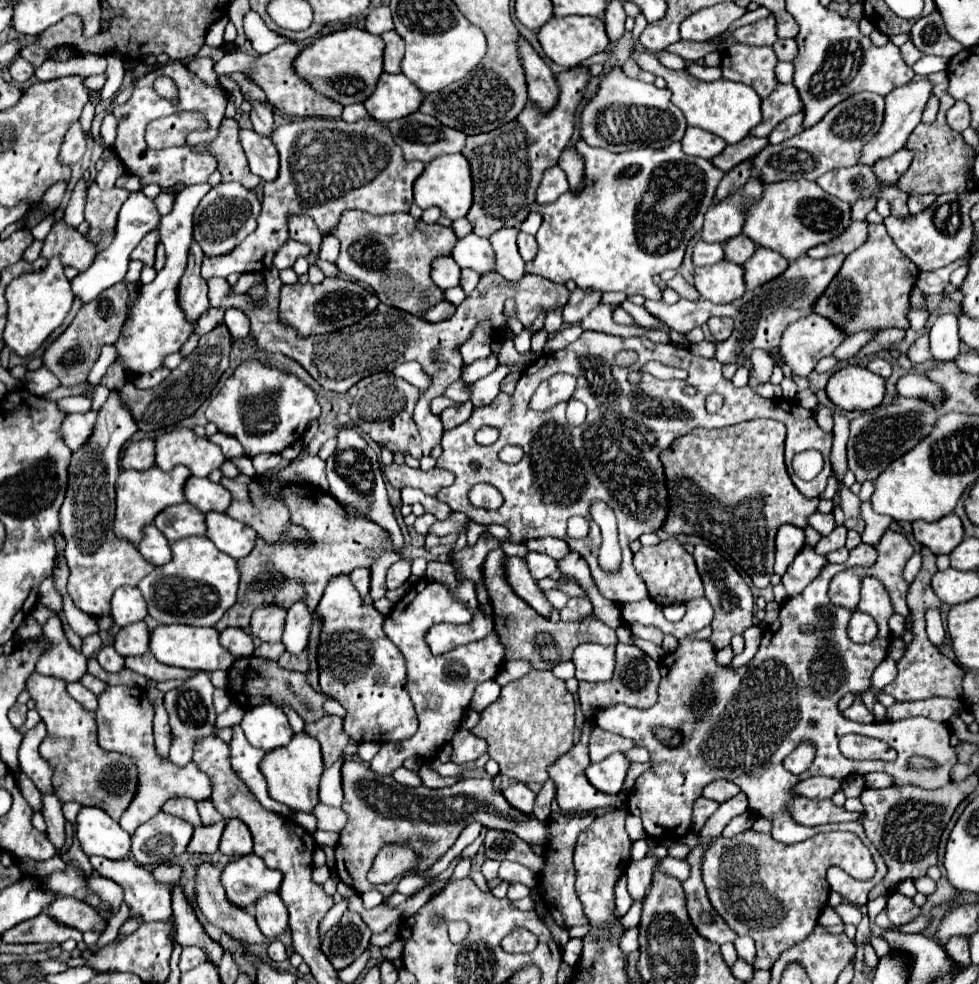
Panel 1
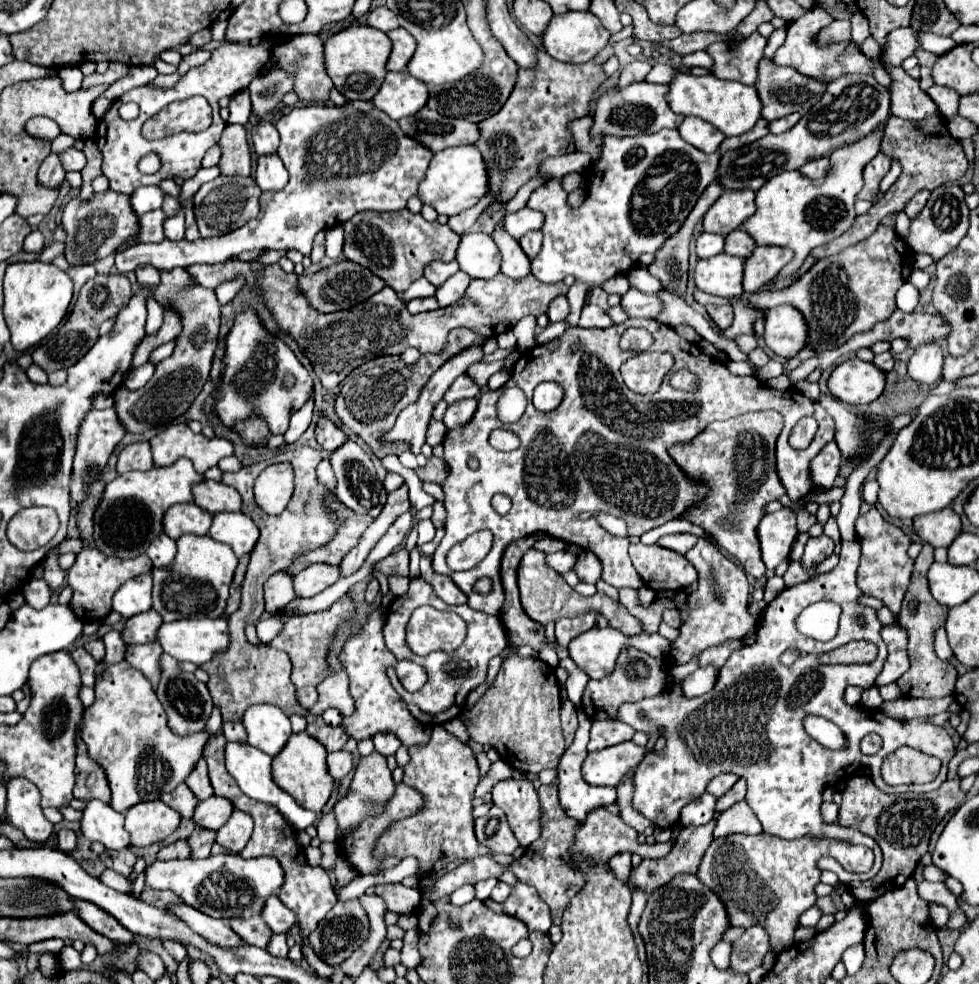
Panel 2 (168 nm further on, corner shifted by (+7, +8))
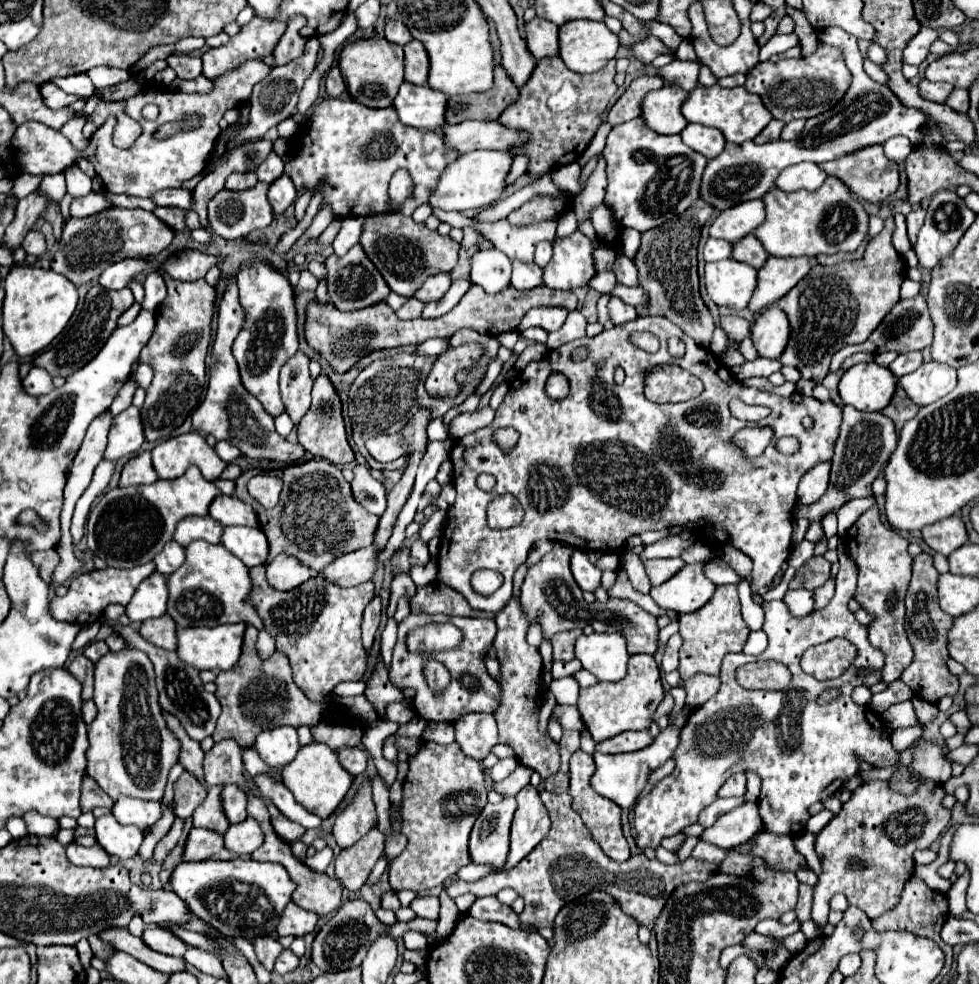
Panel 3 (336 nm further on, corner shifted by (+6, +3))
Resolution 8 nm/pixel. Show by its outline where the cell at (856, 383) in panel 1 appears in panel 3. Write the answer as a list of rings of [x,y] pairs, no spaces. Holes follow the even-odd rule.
[[[858,363],[850,367],[838,383],[842,403],[860,411],[884,409],[890,403],[894,387],[894,375],[878,363]]]

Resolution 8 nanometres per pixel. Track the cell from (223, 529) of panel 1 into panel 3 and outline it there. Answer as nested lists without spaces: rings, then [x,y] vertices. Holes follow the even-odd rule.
[[[230,525],[224,527],[222,545],[234,553],[246,567],[262,565],[268,557],[268,541],[260,527],[244,527],[244,525]]]

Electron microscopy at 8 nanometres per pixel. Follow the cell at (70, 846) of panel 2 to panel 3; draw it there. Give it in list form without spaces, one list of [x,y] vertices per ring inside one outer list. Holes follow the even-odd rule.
[[[72,841],[66,845],[66,855],[74,865],[80,865],[80,867],[108,867],[110,865],[110,855],[100,845],[82,847]]]

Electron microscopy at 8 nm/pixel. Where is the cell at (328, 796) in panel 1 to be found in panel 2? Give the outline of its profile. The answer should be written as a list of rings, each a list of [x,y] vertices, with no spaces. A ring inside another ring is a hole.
[[[339,750],[339,752],[331,752],[327,756],[327,766],[329,766],[329,772],[335,780],[343,778],[349,774],[349,770],[353,768],[353,754],[351,752],[345,752],[345,750]]]

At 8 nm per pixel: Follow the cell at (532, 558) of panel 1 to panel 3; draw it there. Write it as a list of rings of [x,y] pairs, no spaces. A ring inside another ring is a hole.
[[[576,549],[570,557],[570,571],[576,579],[576,583],[580,585],[582,591],[594,591],[596,587],[600,587],[600,577],[602,577],[602,571],[598,571],[590,559],[588,559],[588,553],[582,551],[582,549]]]

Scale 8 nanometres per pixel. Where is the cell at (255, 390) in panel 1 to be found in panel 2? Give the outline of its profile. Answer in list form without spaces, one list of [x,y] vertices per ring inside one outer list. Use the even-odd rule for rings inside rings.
[[[247,306],[237,312],[233,328],[227,336],[221,396],[215,408],[219,420],[231,428],[237,420],[247,418],[251,412],[259,412],[267,420],[273,434],[285,434],[291,414],[307,402],[311,388],[313,380],[307,368],[281,338],[275,338],[263,326],[255,308]],[[285,372],[293,372],[293,376],[297,376],[297,388],[293,388],[293,392],[285,392],[285,388],[281,388],[281,376]]]

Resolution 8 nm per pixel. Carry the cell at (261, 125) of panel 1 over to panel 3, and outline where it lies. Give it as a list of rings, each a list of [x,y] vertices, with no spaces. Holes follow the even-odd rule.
[[[270,151],[270,157],[266,157],[266,161],[262,161],[260,167],[256,169],[258,179],[264,183],[272,183],[274,179],[278,179],[282,175],[282,171],[284,171],[284,163],[278,157],[278,153],[274,153],[274,151]]]

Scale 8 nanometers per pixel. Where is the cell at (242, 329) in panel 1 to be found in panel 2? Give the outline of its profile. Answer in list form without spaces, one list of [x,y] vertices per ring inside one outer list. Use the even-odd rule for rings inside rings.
[[[235,276],[233,280],[221,282],[221,284],[217,286],[217,290],[215,290],[219,302],[221,302],[221,304],[231,302],[231,298],[233,298],[241,288],[243,288],[243,284],[245,284],[245,278],[243,278],[243,276]]]

